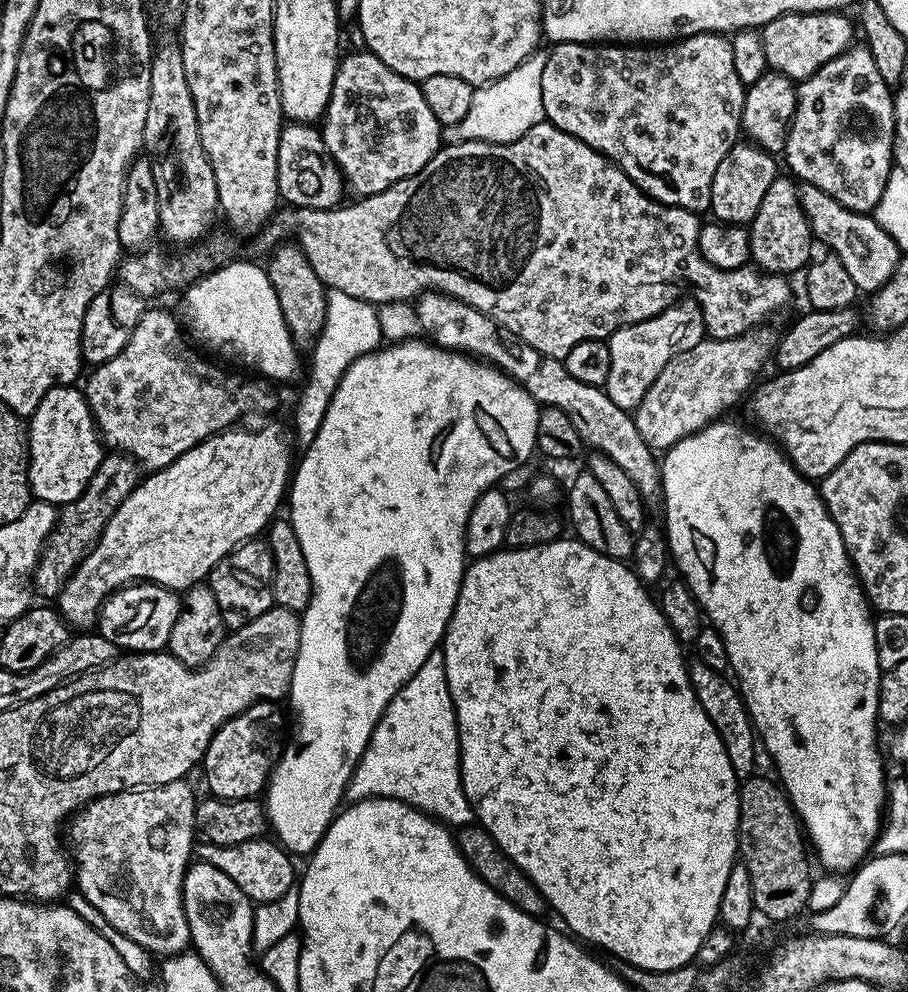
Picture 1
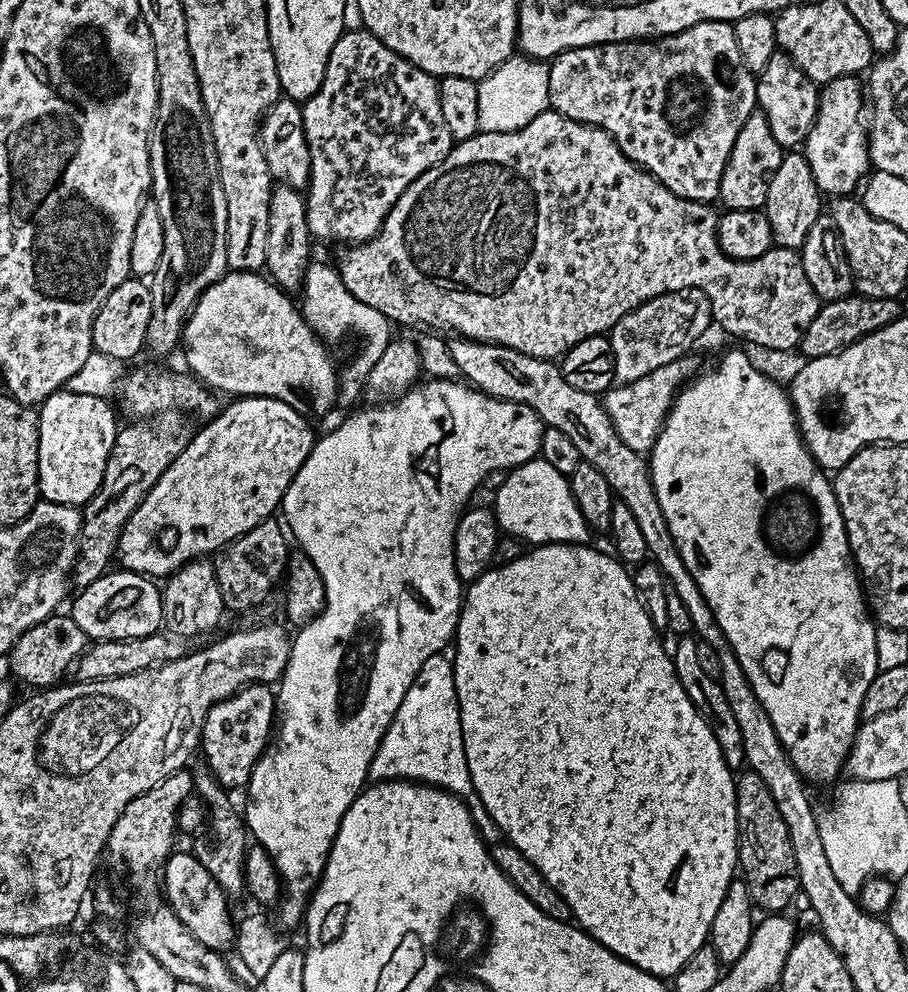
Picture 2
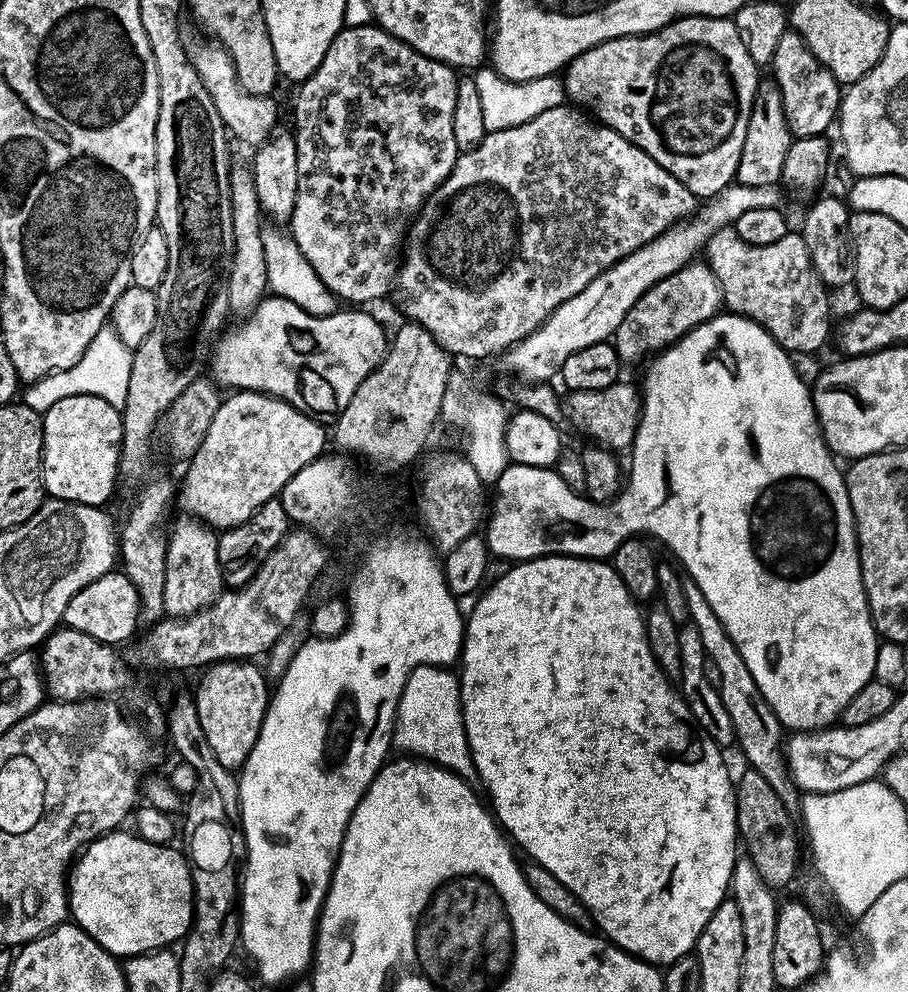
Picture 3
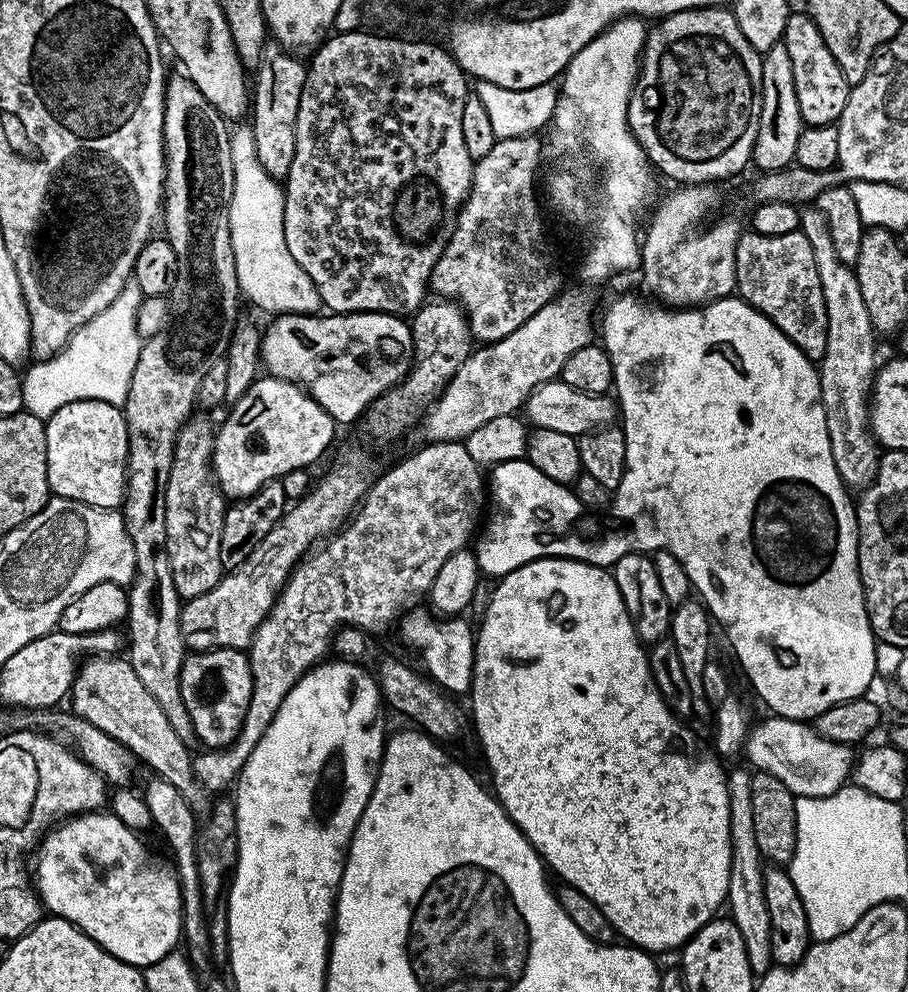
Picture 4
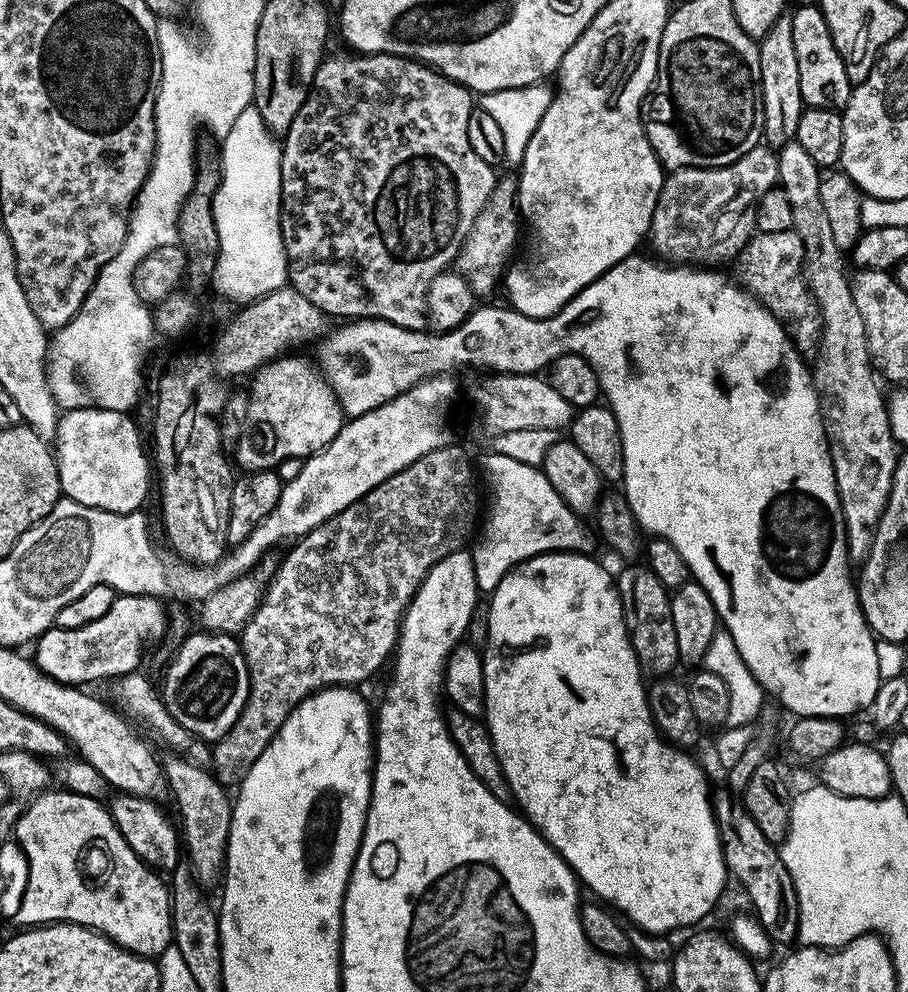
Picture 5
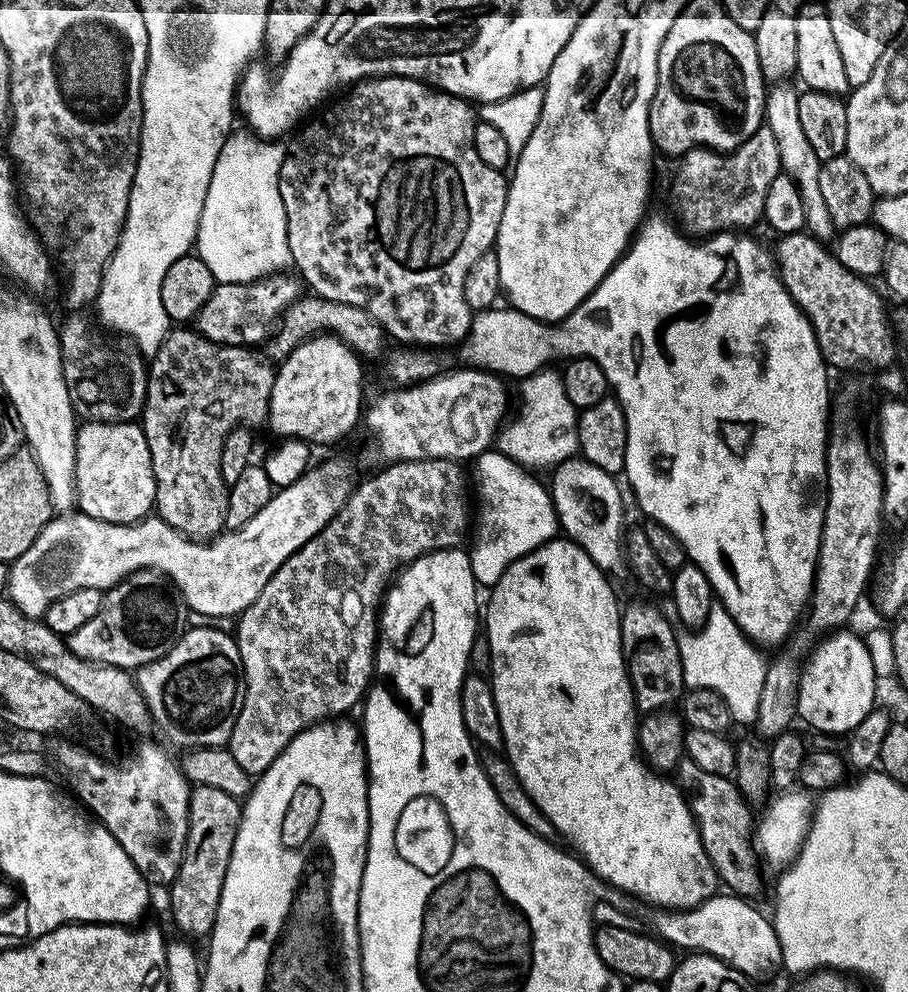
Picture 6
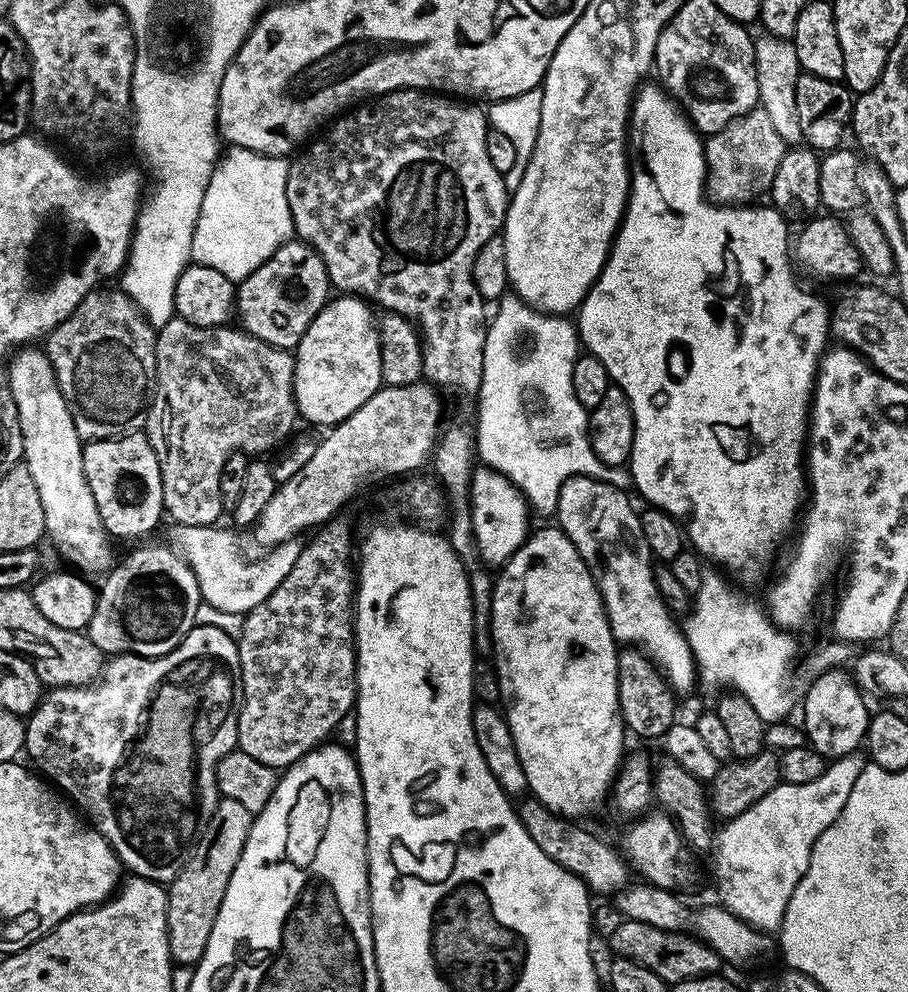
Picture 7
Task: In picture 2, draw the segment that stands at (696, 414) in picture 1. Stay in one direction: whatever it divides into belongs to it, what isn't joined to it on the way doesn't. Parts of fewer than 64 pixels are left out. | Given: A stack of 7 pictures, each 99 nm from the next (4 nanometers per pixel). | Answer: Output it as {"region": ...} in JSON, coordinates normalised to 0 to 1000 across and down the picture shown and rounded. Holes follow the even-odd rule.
{"region":[[[765,358],[749,359],[742,365],[733,365],[733,369],[725,369],[711,381],[703,381],[703,385],[675,389],[664,396],[663,406],[676,433],[681,433],[681,442],[694,450],[694,454],[706,458],[717,457],[722,443],[736,422],[736,414],[744,404],[747,396],[768,378]]]}

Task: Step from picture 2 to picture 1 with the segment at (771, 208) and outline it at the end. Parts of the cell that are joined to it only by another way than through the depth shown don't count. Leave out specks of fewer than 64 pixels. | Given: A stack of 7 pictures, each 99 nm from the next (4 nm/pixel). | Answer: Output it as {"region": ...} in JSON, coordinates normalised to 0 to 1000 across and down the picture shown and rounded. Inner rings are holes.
{"region":[[[856,176],[855,181],[848,183],[848,192],[844,192],[844,196],[839,199],[839,208],[835,208],[835,216],[824,230],[827,265],[840,273],[869,276],[868,274],[877,274],[880,270],[881,273],[889,271],[895,261],[894,246],[896,247],[896,239],[894,229],[891,228],[888,216],[881,207],[881,201],[877,198],[878,189],[878,182],[871,176]]]}

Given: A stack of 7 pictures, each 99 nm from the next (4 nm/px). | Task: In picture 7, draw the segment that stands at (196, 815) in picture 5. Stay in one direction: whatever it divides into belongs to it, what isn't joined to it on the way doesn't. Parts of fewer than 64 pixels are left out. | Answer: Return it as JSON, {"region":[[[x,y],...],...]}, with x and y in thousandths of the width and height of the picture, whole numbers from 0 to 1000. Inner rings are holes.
{"region":[[[242,805],[238,820],[228,824],[222,838],[211,856],[211,864],[205,873],[184,892],[185,901],[185,953],[189,959],[189,970],[194,974],[214,974],[231,950],[231,938],[240,925],[244,905],[249,905],[249,893],[253,893],[253,881],[267,865],[267,853],[275,841],[280,822],[261,807]]]}

